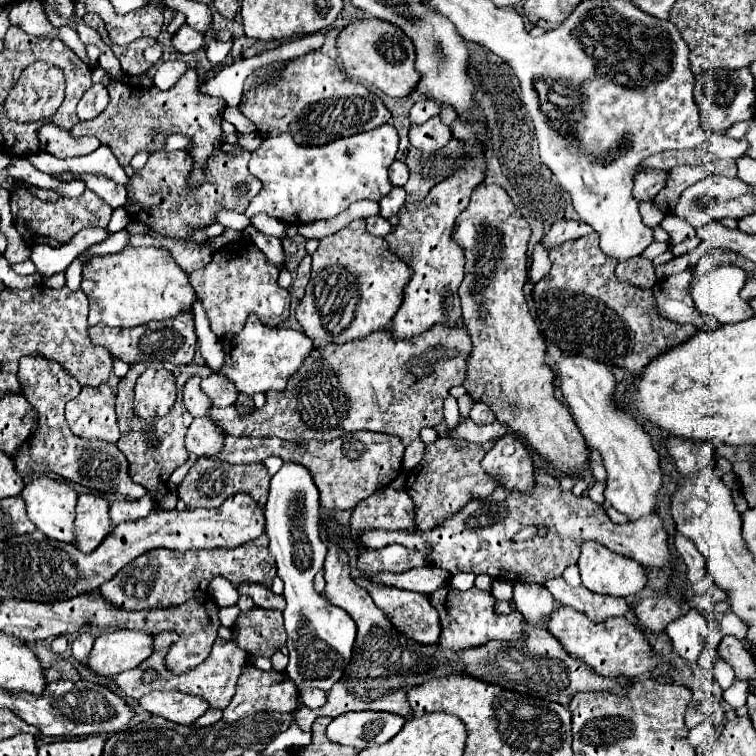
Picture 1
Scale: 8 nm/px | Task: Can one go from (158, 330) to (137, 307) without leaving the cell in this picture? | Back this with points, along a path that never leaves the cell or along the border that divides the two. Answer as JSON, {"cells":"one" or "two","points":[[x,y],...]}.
{"cells":"two","points":[[88,328],[102,323],[111,327],[132,329],[141,325],[148,325],[153,321],[174,319],[177,315],[192,310]]}

